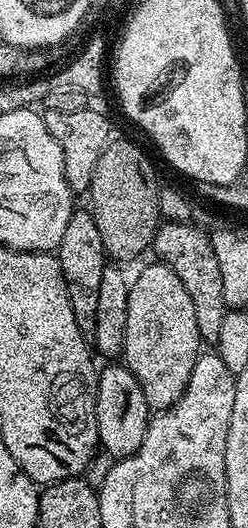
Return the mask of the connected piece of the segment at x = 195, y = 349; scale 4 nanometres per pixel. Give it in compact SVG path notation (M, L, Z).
M152 263L132 278L127 299L127 335L123 350L124 364L139 379L150 410L171 409L180 399L191 371L203 349L199 326L195 324L195 303L187 295L179 275L171 267Z

